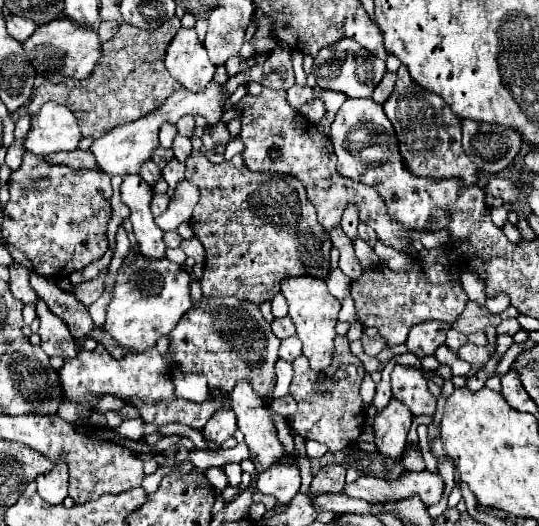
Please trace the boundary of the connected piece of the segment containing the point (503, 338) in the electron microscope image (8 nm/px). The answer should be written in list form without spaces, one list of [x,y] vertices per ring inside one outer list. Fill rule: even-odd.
[[[499,335],[497,337],[497,348],[496,348],[496,354],[493,355],[493,359],[491,358],[489,360],[489,362],[487,363],[491,363],[491,365],[493,365],[493,367],[496,368],[498,360],[501,358],[501,356],[508,350],[508,348],[511,346],[512,341],[510,339],[510,342],[508,341],[508,335]],[[493,360],[493,361],[492,361]]]

